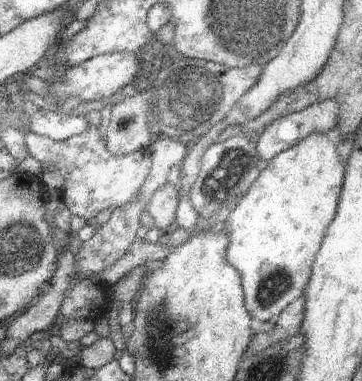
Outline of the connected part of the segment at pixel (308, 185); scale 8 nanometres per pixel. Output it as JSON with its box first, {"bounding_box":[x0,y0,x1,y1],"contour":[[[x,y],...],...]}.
{"bounding_box":[224,133,345,323],"contour":[[[312,133],[269,160],[266,170],[261,170],[246,195],[231,205],[232,212],[224,228],[230,236],[226,256],[241,274],[246,310],[253,319],[264,323],[274,321],[288,304],[304,294],[326,229],[336,216],[344,182],[345,162],[338,155],[337,147],[326,134]]]}

